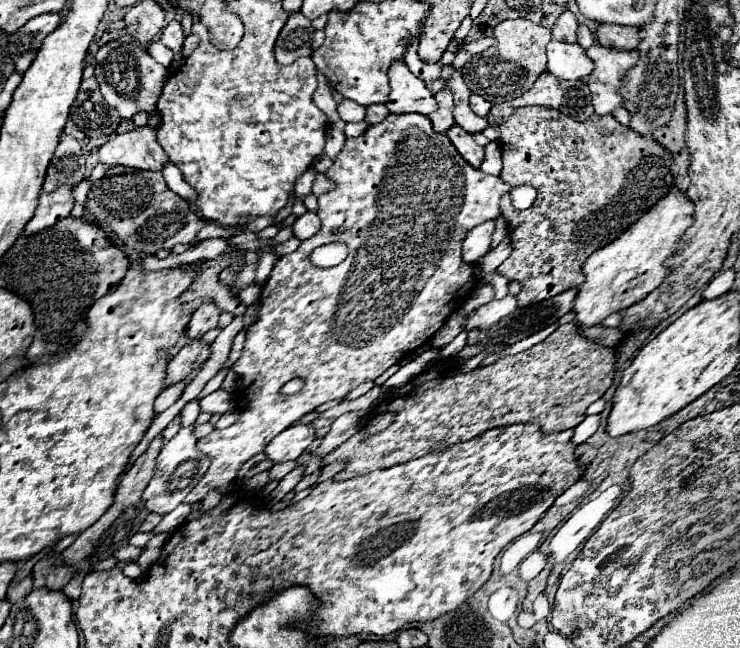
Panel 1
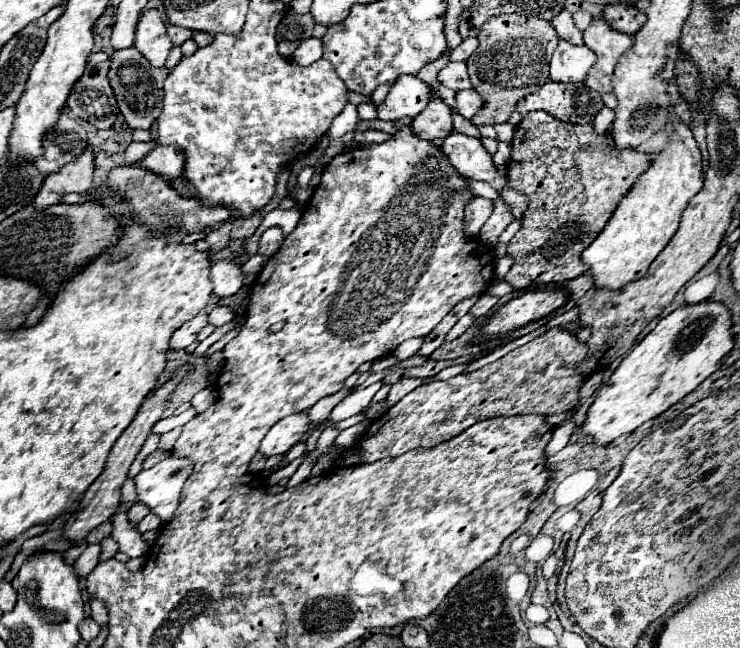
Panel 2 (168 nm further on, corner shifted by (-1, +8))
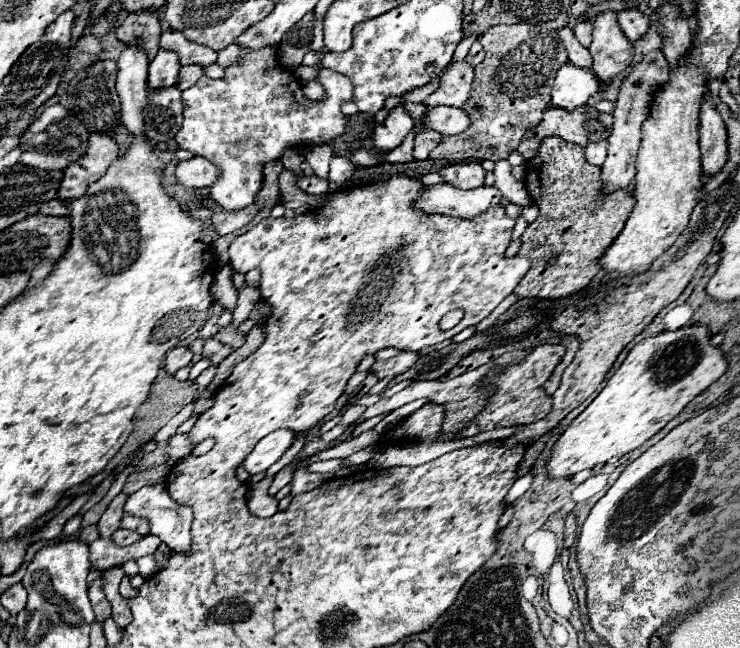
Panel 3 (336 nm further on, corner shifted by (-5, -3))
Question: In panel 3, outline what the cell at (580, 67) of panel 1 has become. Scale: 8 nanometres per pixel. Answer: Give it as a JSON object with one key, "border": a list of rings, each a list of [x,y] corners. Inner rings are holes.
{"border":[[[564,64],[552,86],[552,106],[574,110],[584,106],[598,92],[598,82],[594,80],[594,72],[586,68],[578,68],[572,64]]]}

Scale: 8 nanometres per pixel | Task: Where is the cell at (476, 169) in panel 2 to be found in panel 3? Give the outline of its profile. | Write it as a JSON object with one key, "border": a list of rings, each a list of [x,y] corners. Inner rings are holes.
{"border":[[[470,162],[470,164],[452,164],[440,170],[440,176],[446,184],[456,186],[456,188],[478,188],[484,186],[484,168],[478,162]]]}

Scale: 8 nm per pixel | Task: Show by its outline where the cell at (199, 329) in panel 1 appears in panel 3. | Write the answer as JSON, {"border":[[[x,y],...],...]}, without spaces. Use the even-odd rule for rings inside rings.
{"border":[[[178,346],[178,348],[172,348],[166,358],[164,358],[164,370],[168,374],[176,374],[180,368],[188,366],[192,360],[192,350],[186,348],[186,346]]]}

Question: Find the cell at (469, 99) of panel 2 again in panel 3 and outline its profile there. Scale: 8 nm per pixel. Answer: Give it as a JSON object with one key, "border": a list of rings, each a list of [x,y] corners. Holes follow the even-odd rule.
{"border":[[[436,106],[426,114],[426,128],[436,130],[442,136],[454,136],[470,126],[470,118],[464,110],[452,106]]]}

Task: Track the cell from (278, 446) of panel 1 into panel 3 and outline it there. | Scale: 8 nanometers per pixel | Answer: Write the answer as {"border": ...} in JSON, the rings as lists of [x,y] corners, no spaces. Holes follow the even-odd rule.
{"border":[[[276,430],[270,432],[268,436],[264,436],[254,448],[252,452],[246,456],[246,460],[242,462],[244,470],[248,474],[256,474],[256,472],[264,472],[268,470],[294,442],[296,434],[290,430]]]}

